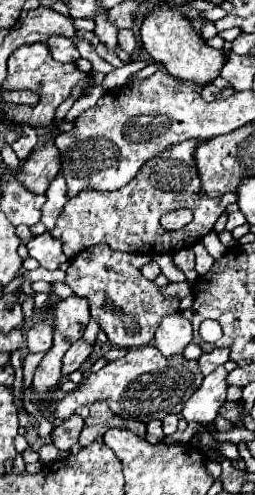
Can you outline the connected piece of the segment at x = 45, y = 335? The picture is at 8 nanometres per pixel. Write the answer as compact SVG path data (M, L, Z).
M36 322L26 332L26 344L30 352L48 352L52 346L52 326L46 322Z

